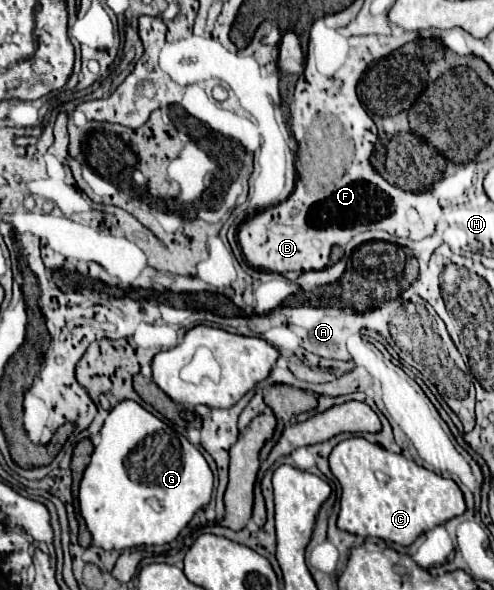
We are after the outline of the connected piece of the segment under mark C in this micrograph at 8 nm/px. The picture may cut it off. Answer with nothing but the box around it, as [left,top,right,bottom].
[329,437,467,545]

